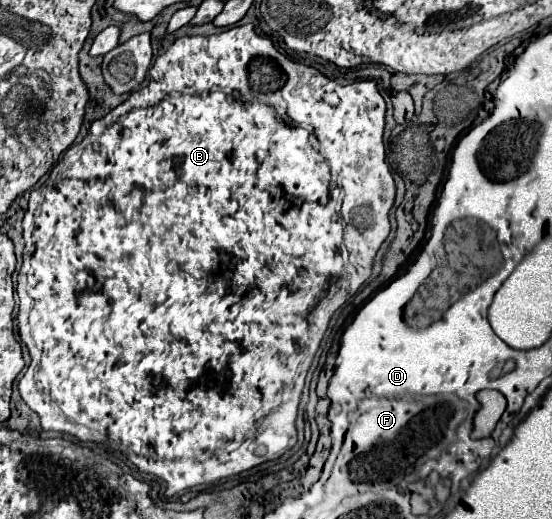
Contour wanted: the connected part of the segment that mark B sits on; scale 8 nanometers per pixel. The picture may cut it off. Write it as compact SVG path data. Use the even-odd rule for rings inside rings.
M253 25L231 27L209 37L185 35L159 55L149 69L149 83L133 91L127 101L111 109L105 117L93 121L87 137L79 145L73 145L51 169L47 181L29 194L27 213L23 217L23 267L17 277L17 295L21 299L17 323L27 349L39 349L29 351L32 360L19 381L21 397L33 409L35 415L31 416L38 419L36 433L69 434L79 441L103 443L113 451L117 451L119 445L119 453L125 453L139 471L151 473L167 483L166 497L174 496L181 489L237 475L291 449L297 442L295 423L305 378L329 325L327 321L347 297L355 295L371 277L373 257L389 235L389 209L395 201L395 183L383 143L385 109L385 99L373 79L361 79L359 85L339 85L315 67L295 63L281 55L271 37L259 37ZM269 61L273 61L279 71L269 71L269 67L275 67ZM259 69L265 69L265 77L255 77Z

